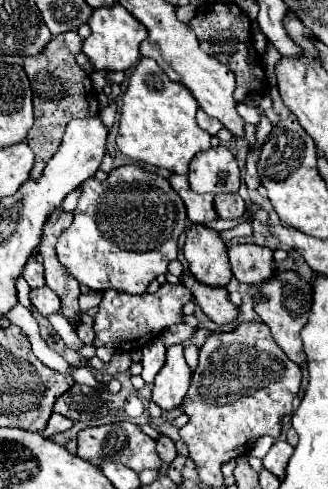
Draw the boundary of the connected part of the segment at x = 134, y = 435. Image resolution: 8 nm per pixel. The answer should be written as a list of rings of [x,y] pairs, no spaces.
[[[121,421],[121,423],[111,423],[111,425],[101,425],[101,427],[87,427],[79,431],[77,435],[77,455],[93,465],[99,465],[101,461],[113,461],[121,463],[135,473],[141,473],[143,469],[159,469],[161,457],[155,449],[155,439],[145,435],[137,425]]]

